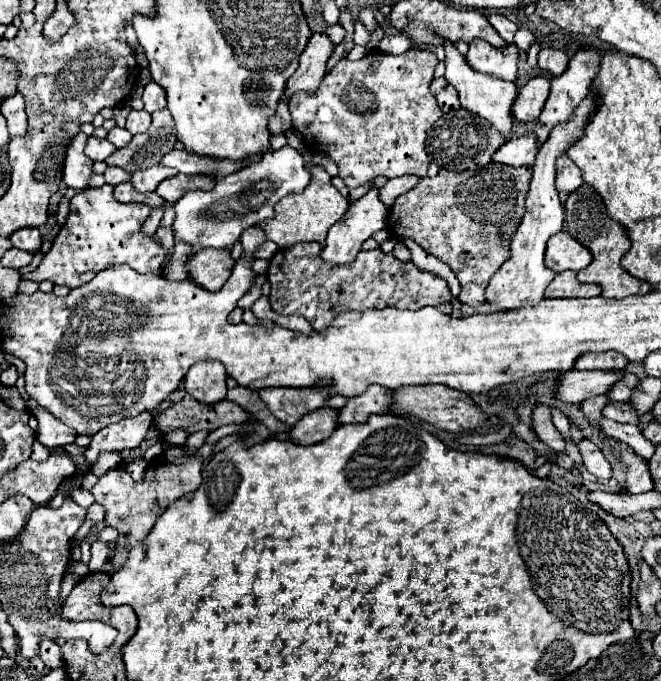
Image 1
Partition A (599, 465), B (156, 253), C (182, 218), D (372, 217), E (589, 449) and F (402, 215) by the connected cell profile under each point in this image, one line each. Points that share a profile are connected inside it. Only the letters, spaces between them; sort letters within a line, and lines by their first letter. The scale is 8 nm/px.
A E
B
C
D
F

